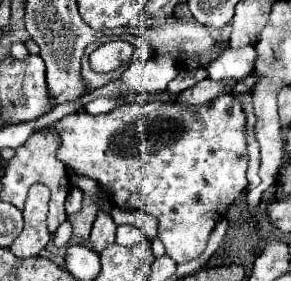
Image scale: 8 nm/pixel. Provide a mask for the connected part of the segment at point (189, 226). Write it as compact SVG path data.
M223 93L201 107L183 107L177 101L147 101L121 105L103 115L77 111L37 131L55 131L59 137L57 157L79 175L107 187L113 205L121 209L143 209L159 219L159 239L167 255L177 263L199 257L213 227L225 217L227 207L247 187L245 113L233 93Z

